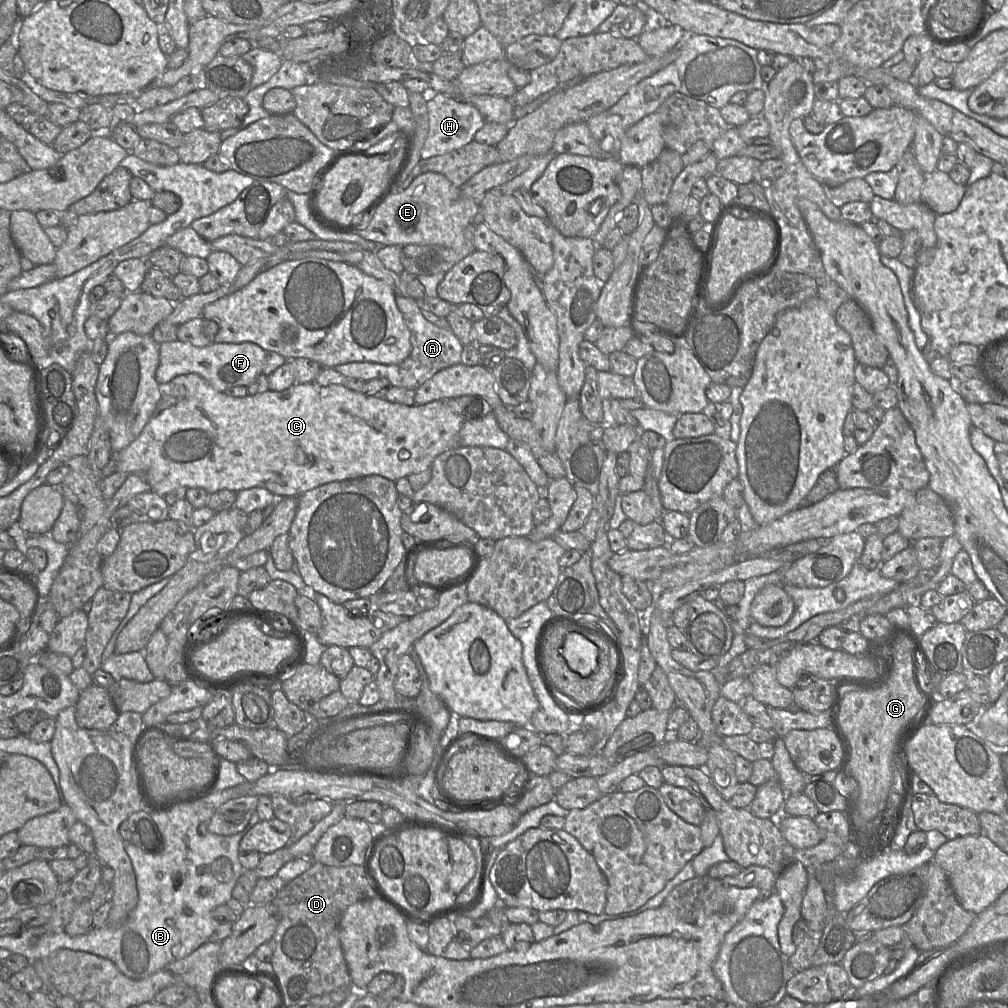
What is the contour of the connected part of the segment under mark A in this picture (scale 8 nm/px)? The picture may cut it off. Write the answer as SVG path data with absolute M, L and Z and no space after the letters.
M395 295L395 302L402 313L404 322L410 331L412 350L400 364L386 365L373 362L349 362L333 367L347 378L369 381L386 378L392 386L416 390L438 371L461 363L464 345L451 329L440 328L423 317L418 302L408 296Z

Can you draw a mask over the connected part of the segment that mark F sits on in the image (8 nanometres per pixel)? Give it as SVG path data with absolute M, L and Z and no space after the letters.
M180 340L163 342L159 344L159 365L155 379L160 384L167 384L176 376L196 373L216 390L225 392L232 387L250 385L263 372L265 357L266 351L252 342L212 342L205 347Z

